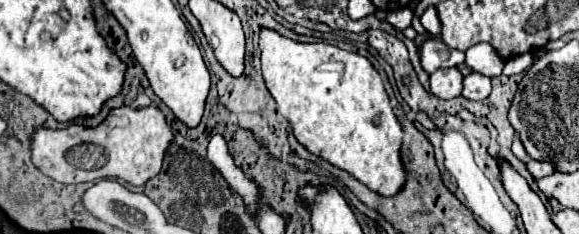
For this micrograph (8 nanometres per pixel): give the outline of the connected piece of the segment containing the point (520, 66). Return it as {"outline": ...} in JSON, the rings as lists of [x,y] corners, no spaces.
{"outline":[[[523,53],[523,55],[517,55],[517,57],[513,57],[513,59],[509,59],[507,63],[505,63],[505,69],[503,69],[503,73],[505,75],[515,75],[515,73],[523,73],[529,65],[533,63],[533,57],[531,57],[531,53]]]}

